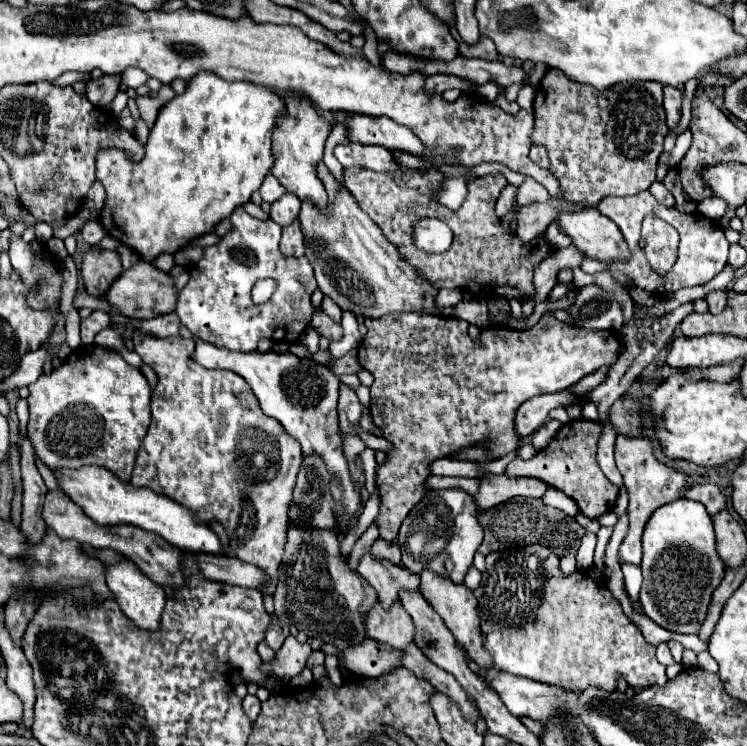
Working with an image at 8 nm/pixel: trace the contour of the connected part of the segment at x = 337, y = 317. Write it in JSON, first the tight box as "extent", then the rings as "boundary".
{"extent":[321,296,343,323],"boundary":[[[324,296],[321,307],[336,323],[341,322],[343,311],[333,300],[327,296]]]}

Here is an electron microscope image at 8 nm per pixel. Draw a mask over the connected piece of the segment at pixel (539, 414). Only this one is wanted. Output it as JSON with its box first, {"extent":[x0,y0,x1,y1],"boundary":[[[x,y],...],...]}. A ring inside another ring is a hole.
{"extent":[516,390,576,440],"boundary":[[[562,390],[562,392],[554,392],[554,394],[540,394],[536,398],[530,398],[526,400],[518,412],[516,412],[516,434],[524,440],[524,438],[530,438],[540,426],[546,424],[546,416],[552,408],[558,408],[558,406],[568,406],[576,400],[576,396],[572,396],[568,390]]]}

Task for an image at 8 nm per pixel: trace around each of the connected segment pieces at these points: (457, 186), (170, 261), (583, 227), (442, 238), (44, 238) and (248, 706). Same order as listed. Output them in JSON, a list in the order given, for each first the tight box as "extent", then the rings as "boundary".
[{"extent":[436,178,466,208],"boundary":[[[446,178],[442,192],[436,196],[440,204],[448,208],[458,208],[466,196],[466,180],[464,178]]]},{"extent":[151,253,175,272],"boundary":[[[167,253],[161,254],[155,260],[153,260],[151,264],[153,264],[154,266],[156,266],[164,272],[170,272],[170,270],[175,265],[174,256]]]},{"extent":[556,208,630,260],"boundary":[[[598,208],[560,212],[556,218],[560,230],[572,238],[572,244],[596,260],[626,260],[630,256],[618,226]]]},{"extent":[412,218,452,254],"boundary":[[[422,218],[412,226],[412,240],[420,252],[440,254],[452,244],[452,230],[438,218]]]},{"extent":[34,222,52,244],"boundary":[[[36,222],[34,224],[34,234],[36,234],[36,240],[40,242],[40,244],[46,244],[50,238],[52,238],[52,226],[50,224],[46,224],[46,222]]]},{"extent":[244,696,260,722],"boundary":[[[246,696],[244,698],[244,712],[250,722],[256,722],[256,718],[260,714],[260,700],[256,696]]]}]

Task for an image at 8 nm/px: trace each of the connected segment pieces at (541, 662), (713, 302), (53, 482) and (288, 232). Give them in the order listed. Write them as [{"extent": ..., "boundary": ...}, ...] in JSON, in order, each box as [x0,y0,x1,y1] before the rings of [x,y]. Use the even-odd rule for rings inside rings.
[{"extent":[474,544,668,692],"boundary":[[[542,544],[488,554],[486,570],[482,572],[482,582],[474,590],[474,596],[478,600],[484,648],[490,652],[492,664],[500,672],[518,674],[538,682],[558,682],[558,686],[568,690],[598,686],[614,692],[620,678],[632,688],[648,688],[654,684],[664,686],[668,682],[666,666],[656,660],[656,646],[644,640],[640,628],[624,614],[606,582],[594,580],[590,572],[564,576],[560,558],[548,548],[544,550]]]},{"extent":[706,290,726,314],"boundary":[[[714,290],[706,296],[708,300],[708,306],[710,306],[710,312],[712,314],[720,314],[724,308],[726,308],[726,294],[724,290]]]},{"extent":[36,458,58,490],"boundary":[[[36,458],[36,464],[38,464],[38,470],[42,472],[42,478],[44,478],[46,486],[48,486],[50,490],[58,490],[58,478],[56,478],[56,474],[54,474],[52,470],[48,470],[38,458]]]},{"extent":[280,220,306,256],"boundary":[[[294,220],[290,226],[282,230],[282,242],[280,242],[280,252],[284,256],[304,256],[306,246],[304,246],[304,232],[300,228],[300,222]]]}]

